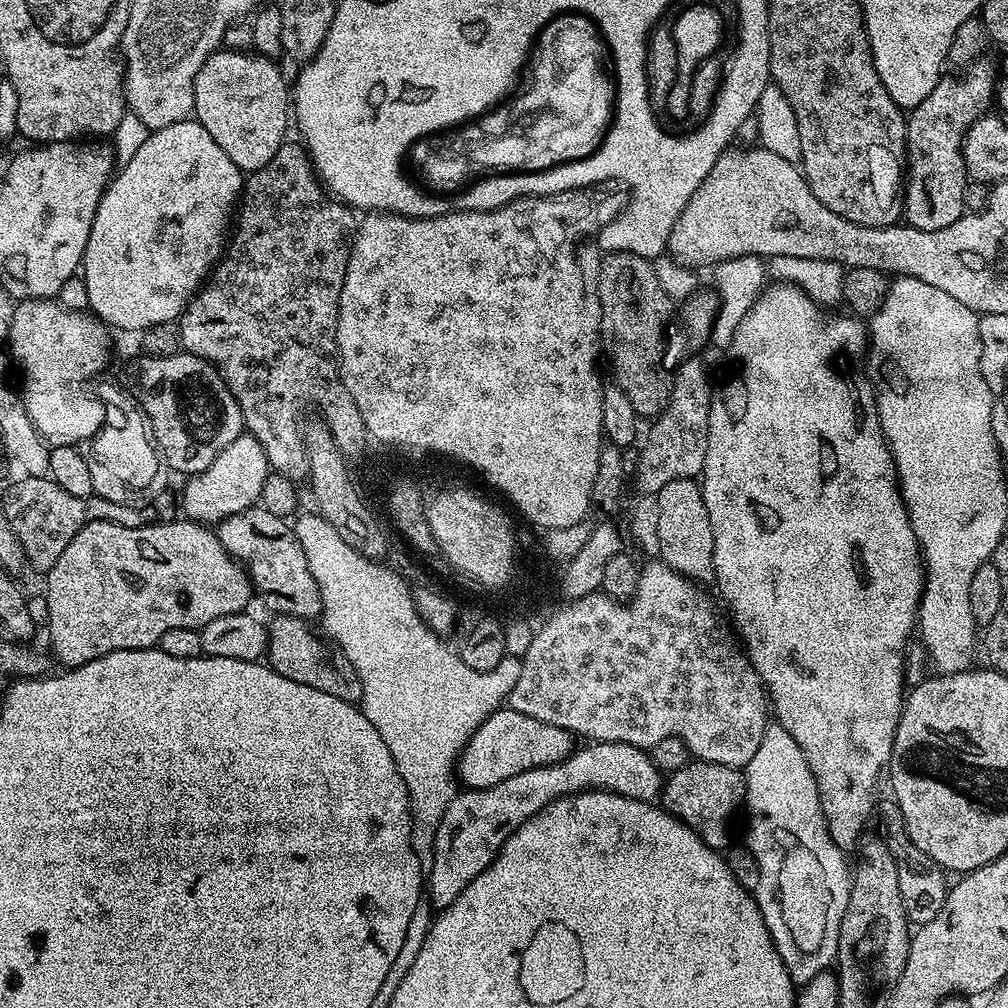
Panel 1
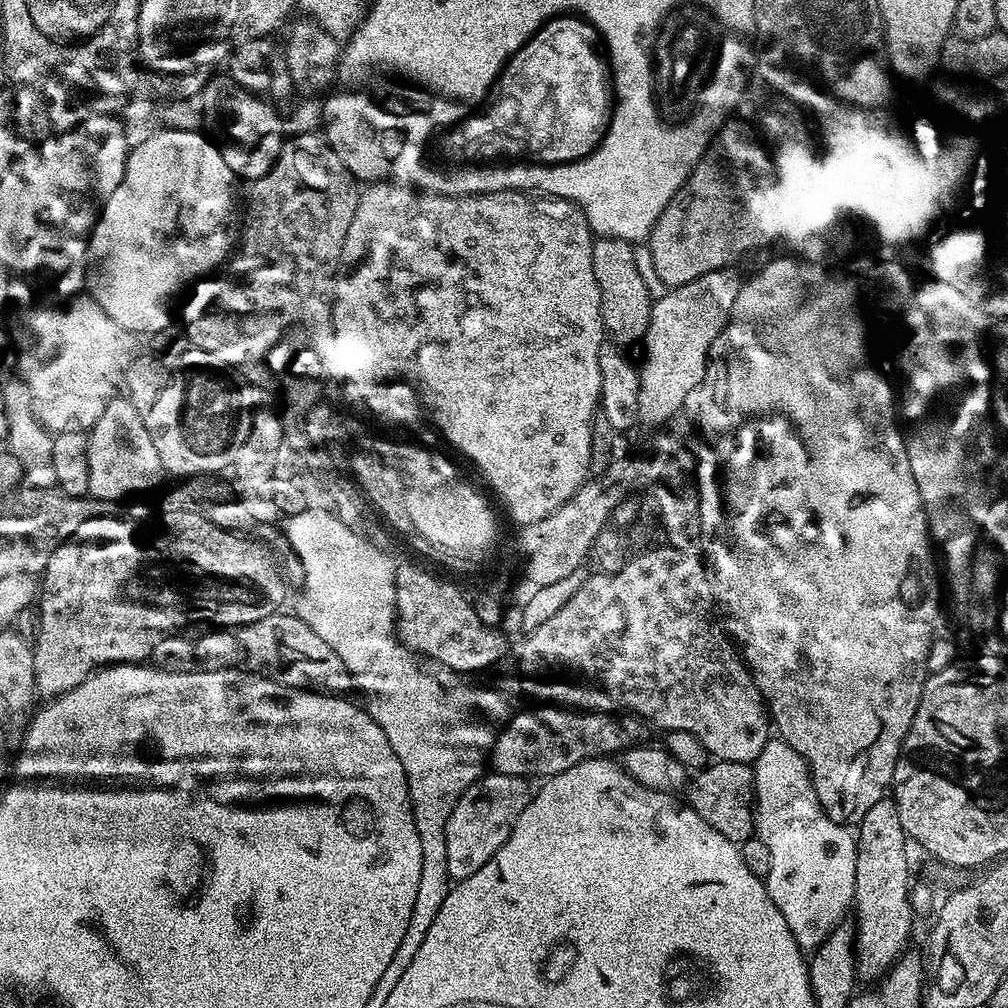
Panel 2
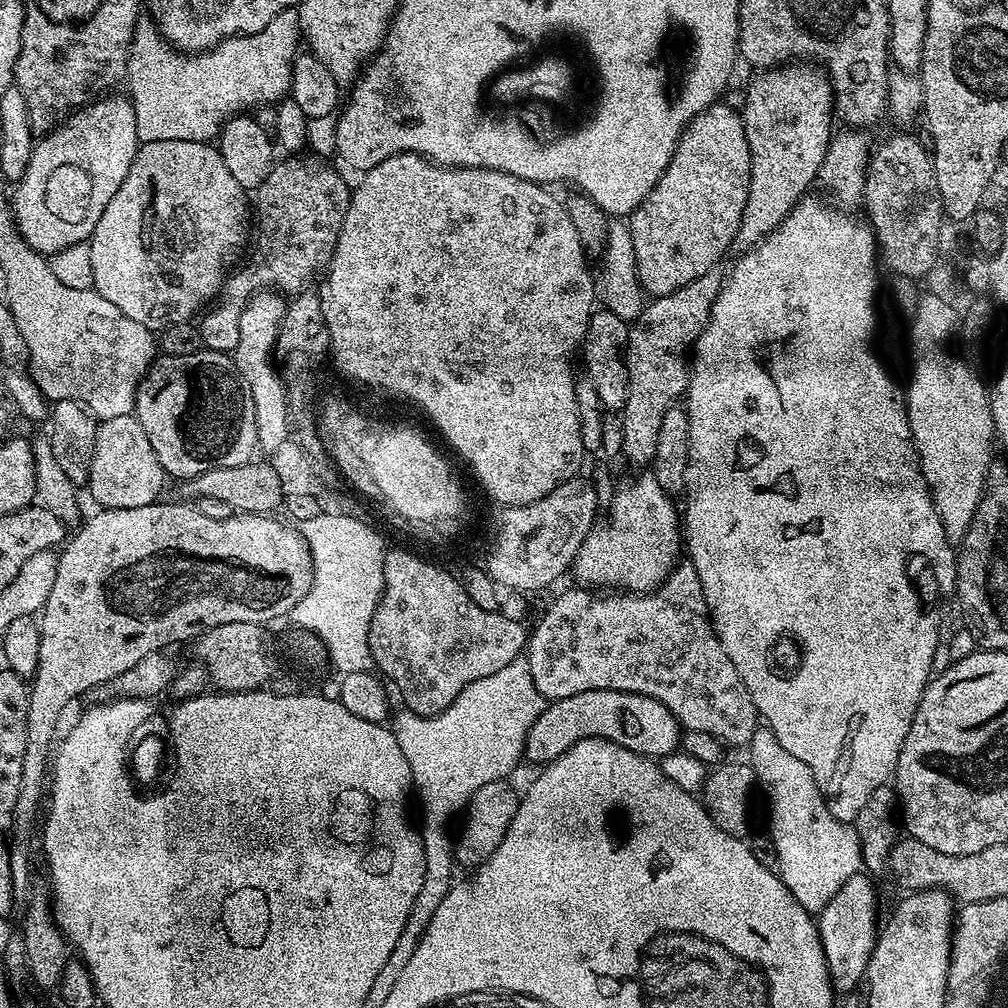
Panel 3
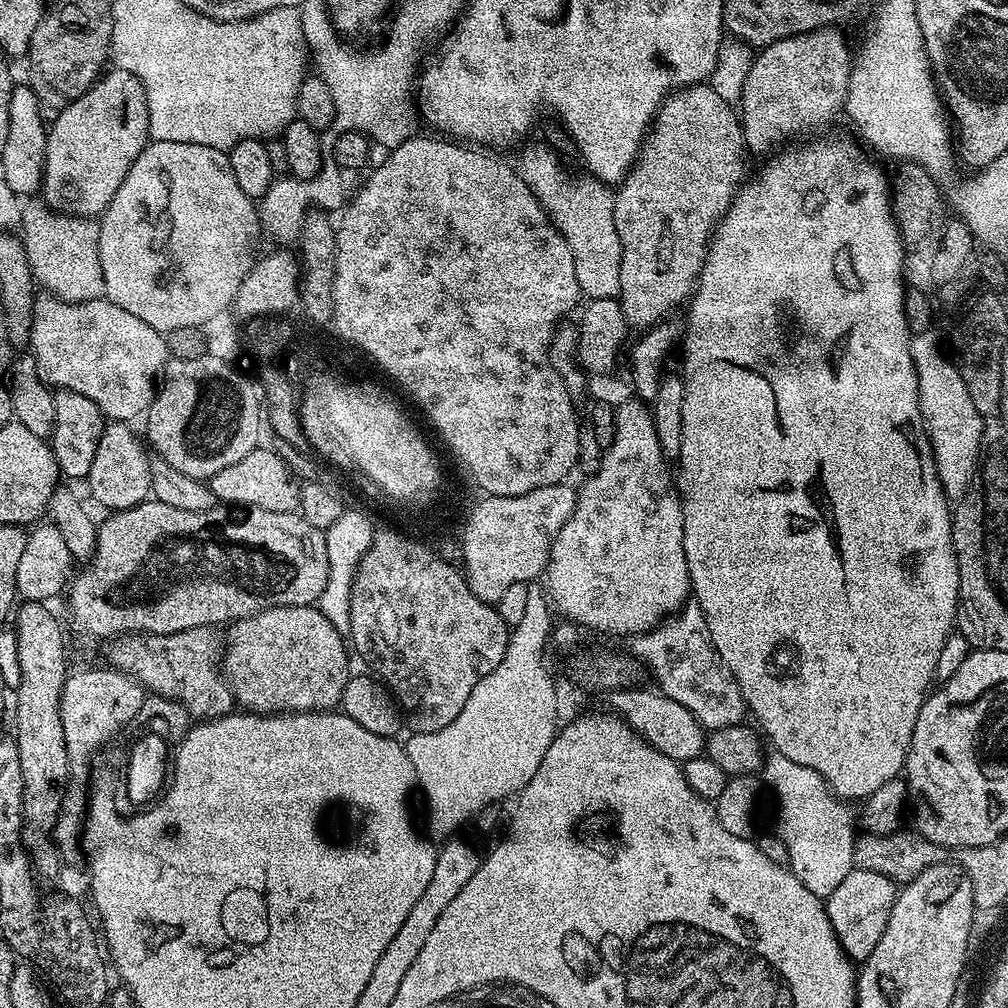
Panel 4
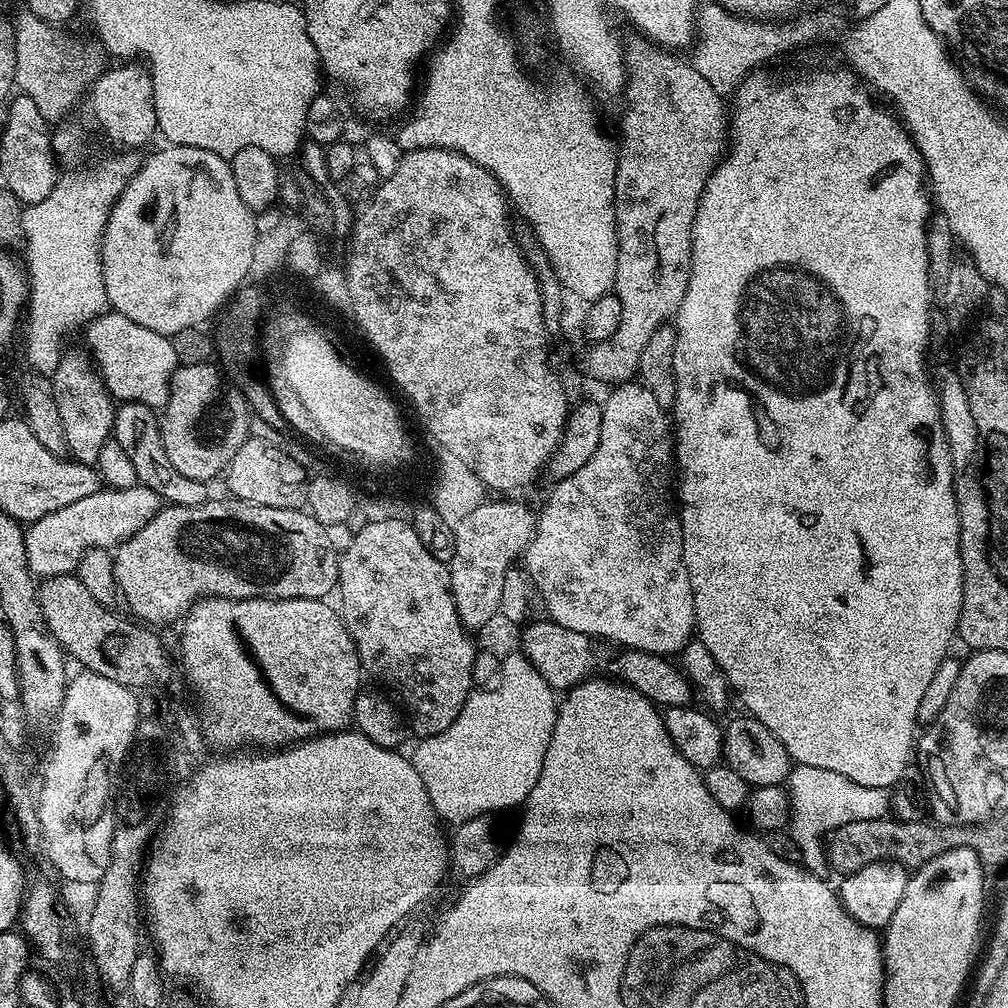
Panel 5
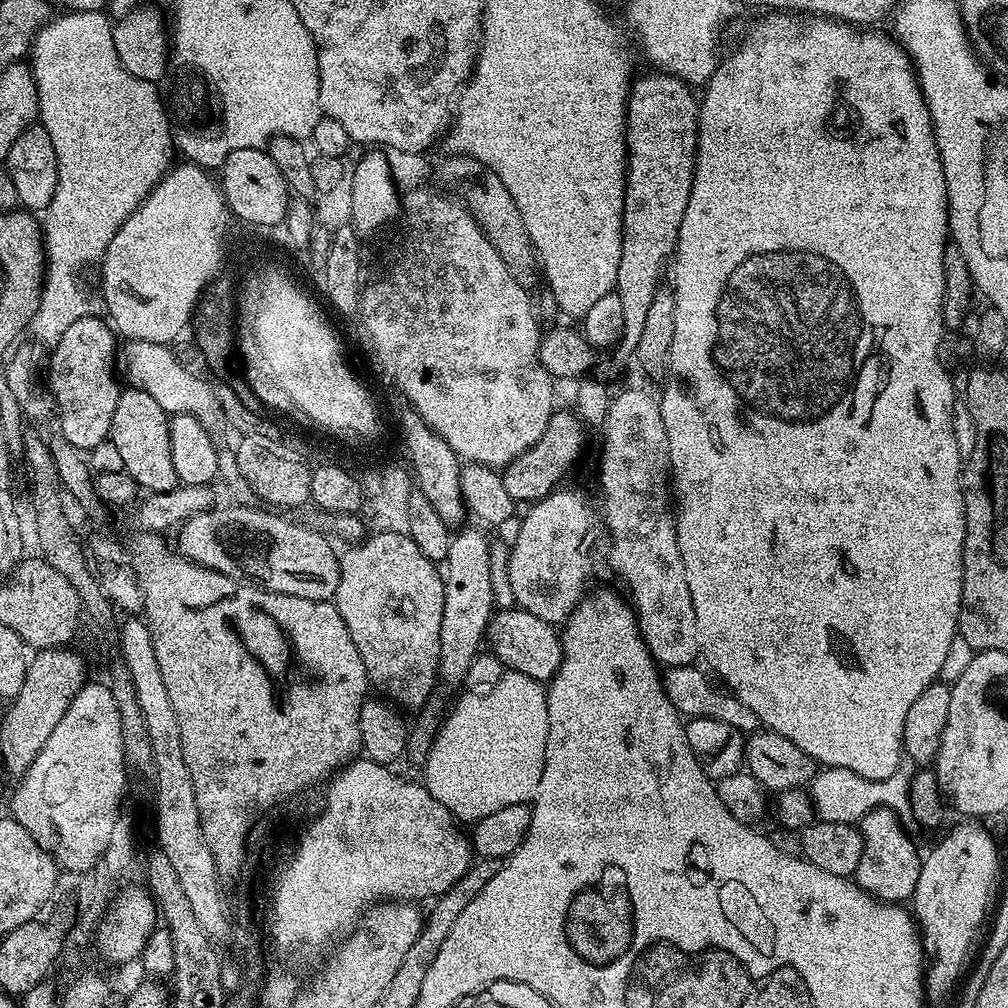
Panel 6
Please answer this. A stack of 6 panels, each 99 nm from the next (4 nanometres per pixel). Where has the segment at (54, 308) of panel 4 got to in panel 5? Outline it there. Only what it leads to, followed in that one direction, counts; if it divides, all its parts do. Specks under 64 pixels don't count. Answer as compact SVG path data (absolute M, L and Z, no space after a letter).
M115 310L93 318L86 332L91 355L98 361L99 374L113 399L121 403L145 404L153 410L163 409L168 403L168 387L178 367L171 339L154 330L146 330L146 326L138 326L138 322L130 322L130 318Z

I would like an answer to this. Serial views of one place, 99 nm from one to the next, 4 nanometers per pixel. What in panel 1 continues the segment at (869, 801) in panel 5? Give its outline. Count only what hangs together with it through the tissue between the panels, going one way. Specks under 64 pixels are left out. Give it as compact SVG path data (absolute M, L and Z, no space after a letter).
M769 723L767 730L762 734L762 742L758 742L758 751L754 758L750 758L748 767L744 772L744 804L746 812L748 808L748 840L747 847L752 849L754 858L758 858L758 886L754 890L756 905L760 907L760 913L764 919L764 925L768 927L768 933L772 939L772 945L776 947L776 953L786 966L792 983L803 986L810 982L818 974L829 971L836 963L836 951L838 950L838 930L842 926L842 914L846 914L846 902L848 901L848 890L850 887L850 864L846 861L846 854L834 842L834 838L828 832L828 821L824 818L824 811L820 805L818 786L814 782L814 774L810 774L810 766L806 762L806 754L802 754L802 746L786 734L786 730L780 724Z

